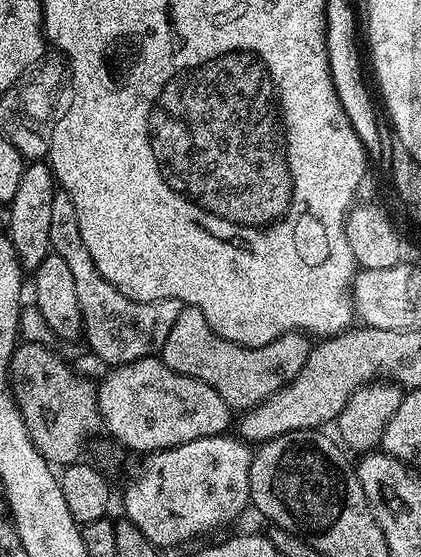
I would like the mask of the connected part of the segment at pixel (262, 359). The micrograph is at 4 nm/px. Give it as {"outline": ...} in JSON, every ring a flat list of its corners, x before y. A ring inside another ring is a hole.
{"outline":[[181,307,178,322,170,334,166,334,166,342,162,349,162,359,170,370,210,385,233,410,247,410,261,404,281,388,286,377,295,376,306,362,310,351,310,340,305,333,287,332,265,348,244,348,229,340,224,340,202,318,202,310],[274,363,280,368,268,368]]}

